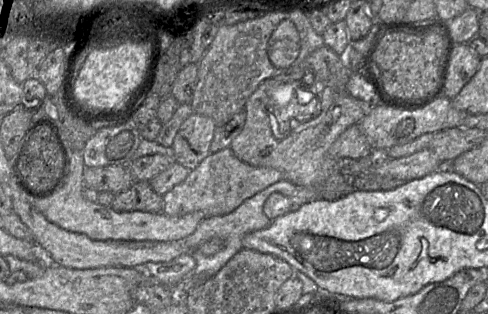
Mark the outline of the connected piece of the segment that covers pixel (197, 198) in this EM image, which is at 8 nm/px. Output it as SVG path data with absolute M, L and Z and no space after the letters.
M225 148L210 153L197 167L190 170L182 183L163 196L163 213L173 217L192 212L202 212L205 217L228 214L246 199L283 179L284 174L280 170L251 166L240 160L231 148Z

